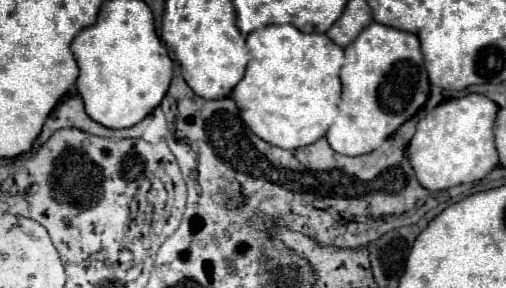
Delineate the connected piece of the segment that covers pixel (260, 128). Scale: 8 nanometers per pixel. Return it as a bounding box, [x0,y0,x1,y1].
[231,25,345,149]

